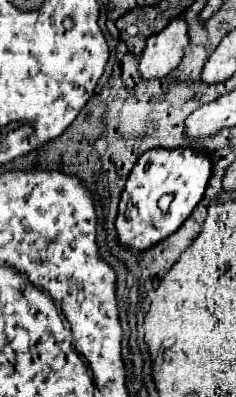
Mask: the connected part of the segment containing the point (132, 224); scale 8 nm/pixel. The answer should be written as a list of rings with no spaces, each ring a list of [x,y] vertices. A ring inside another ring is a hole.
[[[154,147],[152,151],[140,155],[126,181],[120,199],[120,209],[116,219],[116,231],[120,243],[126,247],[150,249],[152,245],[172,235],[172,231],[176,231],[176,227],[180,227],[180,223],[184,223],[184,219],[188,219],[188,215],[200,203],[210,177],[212,177],[212,159],[208,151],[196,151],[190,147],[188,149]],[[162,195],[174,197],[168,211],[162,211],[158,207]]]

